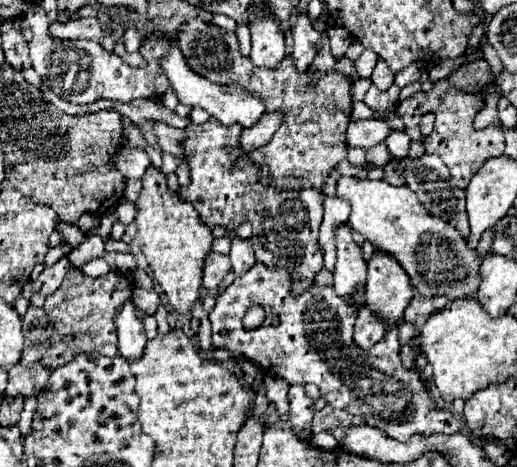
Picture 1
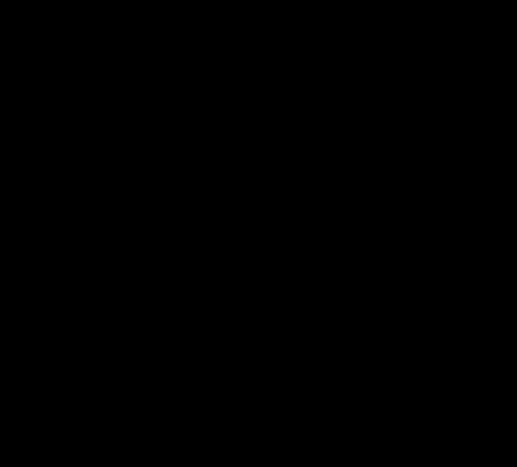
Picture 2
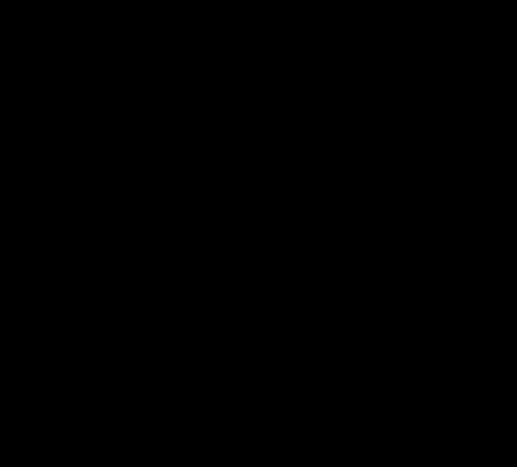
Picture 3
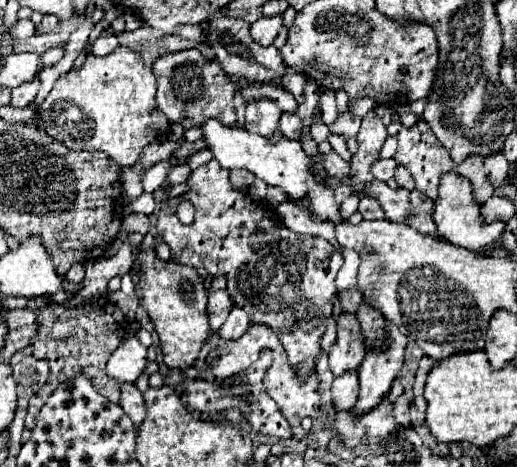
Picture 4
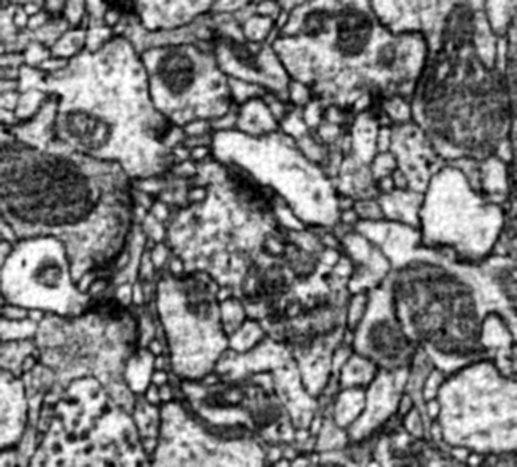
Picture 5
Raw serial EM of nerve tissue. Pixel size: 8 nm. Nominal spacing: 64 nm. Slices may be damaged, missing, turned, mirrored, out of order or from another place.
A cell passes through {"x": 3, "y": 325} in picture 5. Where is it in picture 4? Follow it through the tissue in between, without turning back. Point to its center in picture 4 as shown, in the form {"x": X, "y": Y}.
{"x": 23, "y": 317}

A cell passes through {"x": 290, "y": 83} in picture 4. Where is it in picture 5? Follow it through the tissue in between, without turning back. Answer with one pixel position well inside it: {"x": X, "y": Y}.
{"x": 298, "y": 94}

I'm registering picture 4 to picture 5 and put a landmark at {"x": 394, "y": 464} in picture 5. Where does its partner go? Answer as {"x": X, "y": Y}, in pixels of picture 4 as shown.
{"x": 385, "y": 459}

